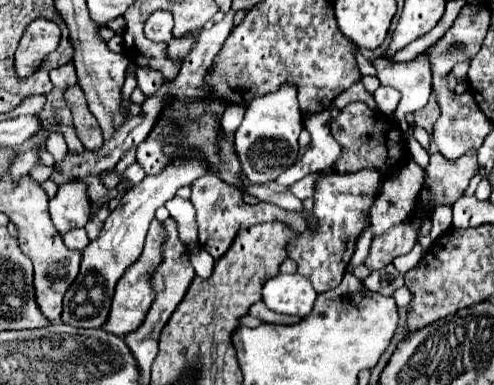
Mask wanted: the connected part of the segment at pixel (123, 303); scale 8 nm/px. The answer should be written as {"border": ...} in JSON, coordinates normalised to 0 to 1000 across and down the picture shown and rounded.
{"border":[[[312,569],[304,584],[304,600],[300,600],[287,662],[279,668],[275,683],[267,683],[255,699],[255,709],[247,714],[247,725],[235,740],[235,761],[231,761],[231,777],[227,777],[227,797],[223,797],[219,829],[202,849],[206,860],[231,865],[239,875],[251,875],[251,870],[267,865],[271,855],[279,855],[279,844],[291,834],[291,823],[296,823],[296,813],[304,803],[304,782],[312,782],[312,756],[304,751],[304,699],[312,688],[320,688],[320,668],[324,668],[324,652],[328,652],[328,616],[332,616],[328,584],[320,579],[318,569]]]}

